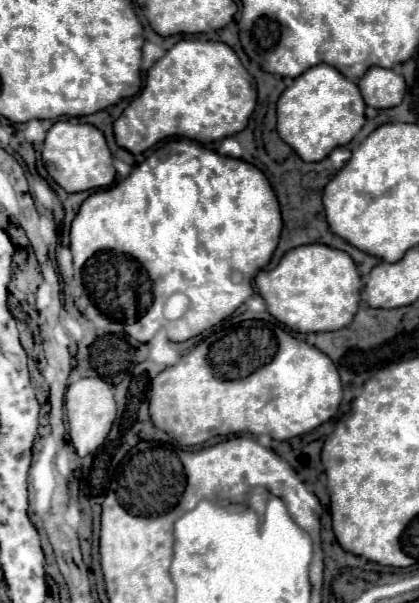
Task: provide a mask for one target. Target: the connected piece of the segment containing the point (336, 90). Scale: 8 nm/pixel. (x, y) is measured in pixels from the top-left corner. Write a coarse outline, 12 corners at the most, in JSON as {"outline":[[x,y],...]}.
{"outline":[[332,65],[278,99],[278,135],[322,161],[362,129],[364,99]]}

